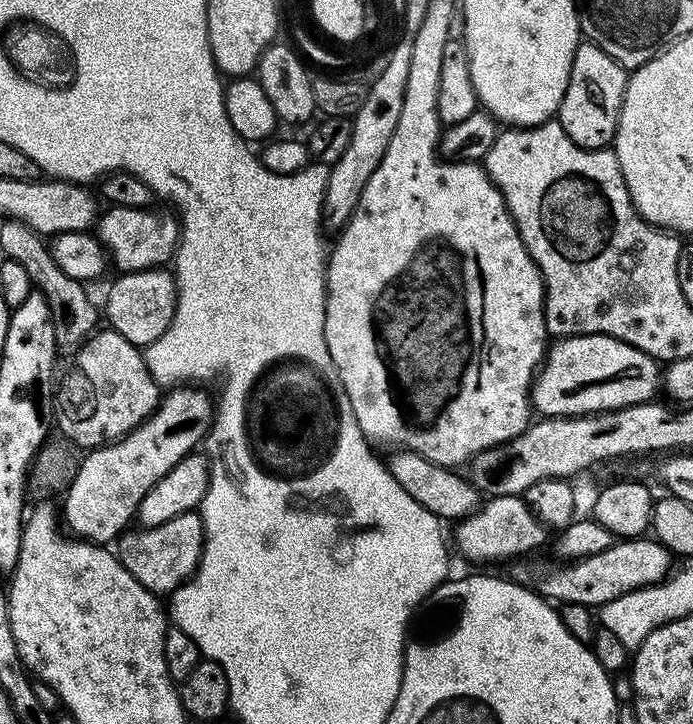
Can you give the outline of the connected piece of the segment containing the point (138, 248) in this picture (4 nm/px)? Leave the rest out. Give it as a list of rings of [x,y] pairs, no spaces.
[[[109,207],[108,213],[101,215],[94,225],[94,235],[104,251],[108,253],[109,261],[120,267],[121,273],[145,272],[147,268],[165,267],[175,257],[176,249],[180,246],[180,222],[171,211],[155,212],[155,207],[147,208],[117,208]]]

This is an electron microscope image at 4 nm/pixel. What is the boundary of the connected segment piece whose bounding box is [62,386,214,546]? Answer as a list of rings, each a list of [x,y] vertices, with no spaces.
[[[176,386],[172,392],[161,399],[158,407],[148,415],[146,420],[134,429],[126,433],[121,440],[113,440],[99,448],[93,448],[79,461],[79,468],[72,483],[66,488],[68,497],[64,500],[64,512],[62,508],[62,520],[67,531],[73,537],[87,540],[101,546],[108,546],[129,527],[128,524],[139,513],[142,498],[156,485],[178,462],[182,462],[184,456],[193,451],[196,443],[203,441],[208,435],[214,419],[214,400],[207,396],[205,389],[200,386]]]

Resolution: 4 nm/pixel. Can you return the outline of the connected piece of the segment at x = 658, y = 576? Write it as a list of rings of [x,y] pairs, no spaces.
[[[624,538],[613,542],[610,550],[602,550],[602,554],[561,563],[561,568],[532,559],[536,558],[517,558],[511,561],[507,565],[507,579],[536,592],[549,602],[560,600],[561,605],[578,603],[591,610],[608,604],[627,592],[660,583],[669,575],[674,564],[672,553],[662,547],[655,538]]]

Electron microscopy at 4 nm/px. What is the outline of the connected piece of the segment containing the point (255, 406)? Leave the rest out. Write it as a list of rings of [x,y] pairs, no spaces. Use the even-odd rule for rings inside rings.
[[[280,352],[280,356],[272,356],[272,360],[268,360],[268,364],[264,364],[264,368],[260,368],[260,372],[256,372],[256,376],[252,376],[252,380],[248,380],[248,388],[244,388],[244,404],[240,404],[240,436],[244,436],[244,452],[248,454],[258,454],[262,452],[266,456],[266,474],[270,480],[276,480],[276,484],[293,485],[304,482],[304,468],[312,466],[316,470],[322,470],[327,467],[330,462],[330,454],[336,452],[336,445],[340,440],[345,439],[347,435],[346,424],[343,420],[344,414],[338,410],[339,395],[332,388],[332,383],[320,371],[320,365],[314,366],[312,362],[307,362],[306,358],[300,358],[300,352],[295,354],[292,352]]]

